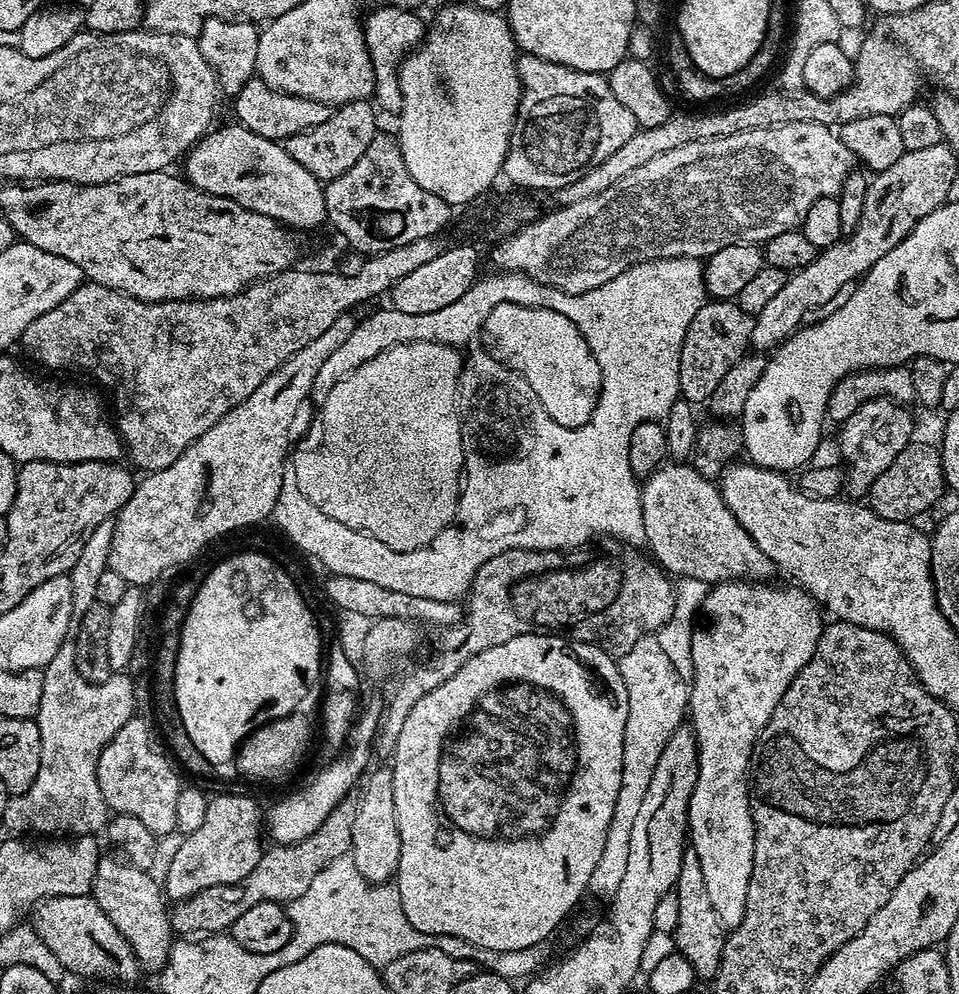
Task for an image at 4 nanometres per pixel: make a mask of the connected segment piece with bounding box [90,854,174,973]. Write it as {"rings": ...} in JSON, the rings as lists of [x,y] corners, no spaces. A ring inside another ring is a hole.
{"rings":[[[101,855],[90,895],[102,906],[102,914],[114,922],[118,934],[130,942],[130,950],[134,950],[141,969],[159,973],[167,965],[174,943],[170,908],[161,881],[155,880],[151,871],[136,868],[127,859],[117,856]]]}

